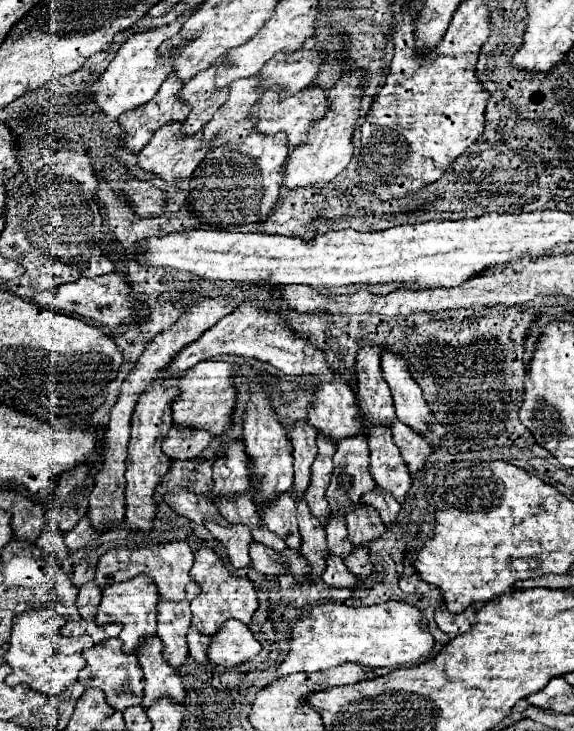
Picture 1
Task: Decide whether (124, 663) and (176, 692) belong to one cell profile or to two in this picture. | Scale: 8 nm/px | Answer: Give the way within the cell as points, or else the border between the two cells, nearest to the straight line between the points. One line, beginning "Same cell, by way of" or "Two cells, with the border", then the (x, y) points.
Two cells, with the border (136, 654), (145, 678), (145, 690), (143, 693), (142, 703), (140, 705)

